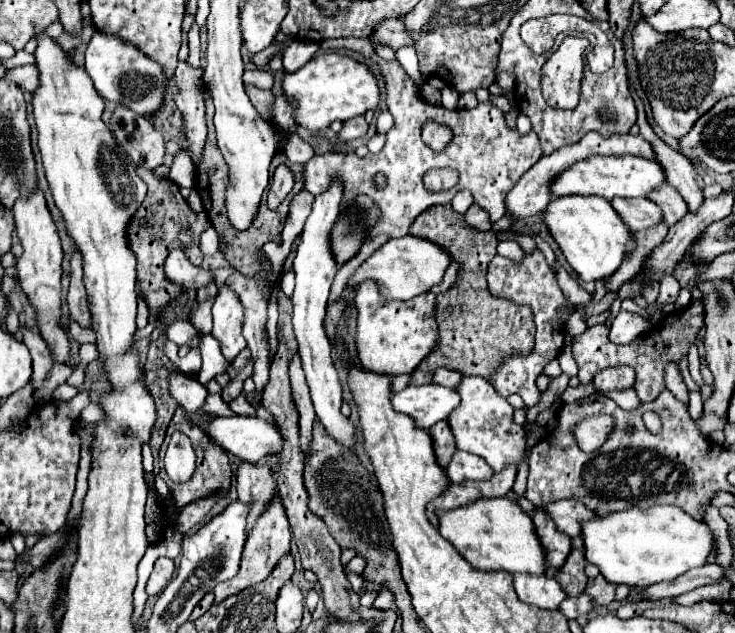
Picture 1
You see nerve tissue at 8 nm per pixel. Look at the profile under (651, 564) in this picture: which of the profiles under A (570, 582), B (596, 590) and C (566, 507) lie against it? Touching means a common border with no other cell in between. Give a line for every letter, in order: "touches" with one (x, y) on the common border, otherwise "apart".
A: touches (584, 548)
B: touches (607, 580)
C: touches (583, 522)

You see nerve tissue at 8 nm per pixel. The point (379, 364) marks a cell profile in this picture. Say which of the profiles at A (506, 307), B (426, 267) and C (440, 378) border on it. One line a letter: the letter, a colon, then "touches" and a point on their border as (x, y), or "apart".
A: touches (437, 336)
B: touches (383, 296)
C: apart

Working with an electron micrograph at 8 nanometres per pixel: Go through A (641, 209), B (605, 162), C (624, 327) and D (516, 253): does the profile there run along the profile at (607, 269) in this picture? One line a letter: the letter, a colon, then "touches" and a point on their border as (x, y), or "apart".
A: touches (620, 217)
B: touches (583, 194)
C: apart
D: apart

